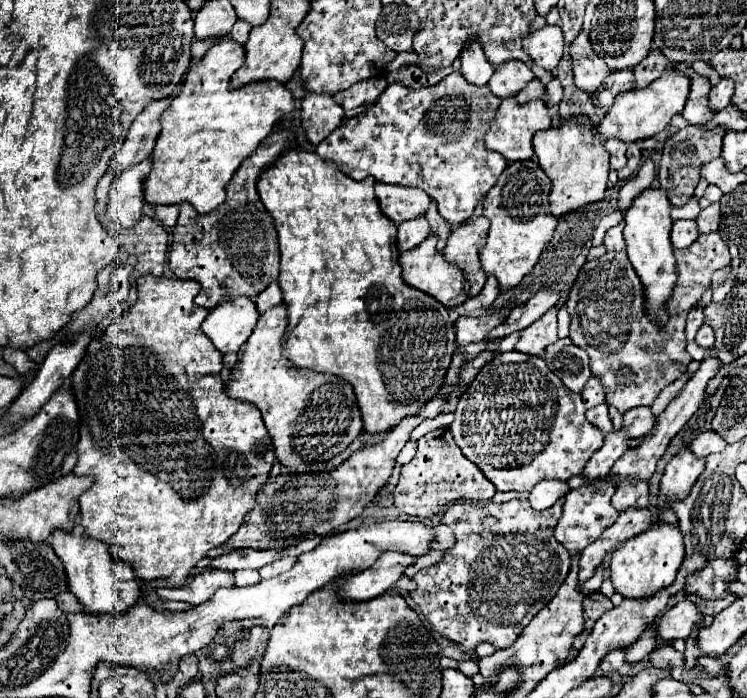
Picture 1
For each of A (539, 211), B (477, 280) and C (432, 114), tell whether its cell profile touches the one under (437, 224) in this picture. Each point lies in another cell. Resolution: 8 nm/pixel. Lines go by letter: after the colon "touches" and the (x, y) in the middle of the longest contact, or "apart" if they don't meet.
A: apart
B: touches (448, 238)
C: touches (442, 215)

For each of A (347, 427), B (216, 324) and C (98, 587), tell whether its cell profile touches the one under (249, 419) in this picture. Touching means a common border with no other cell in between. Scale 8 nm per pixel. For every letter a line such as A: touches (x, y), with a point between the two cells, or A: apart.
A: touches (261, 416)
B: touches (208, 337)
C: touches (114, 555)

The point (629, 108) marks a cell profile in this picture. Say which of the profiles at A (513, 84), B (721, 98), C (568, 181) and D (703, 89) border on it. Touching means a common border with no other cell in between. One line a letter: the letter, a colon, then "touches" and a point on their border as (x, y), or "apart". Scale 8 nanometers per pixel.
A: apart
B: apart
C: touches (599, 133)
D: touches (690, 85)

